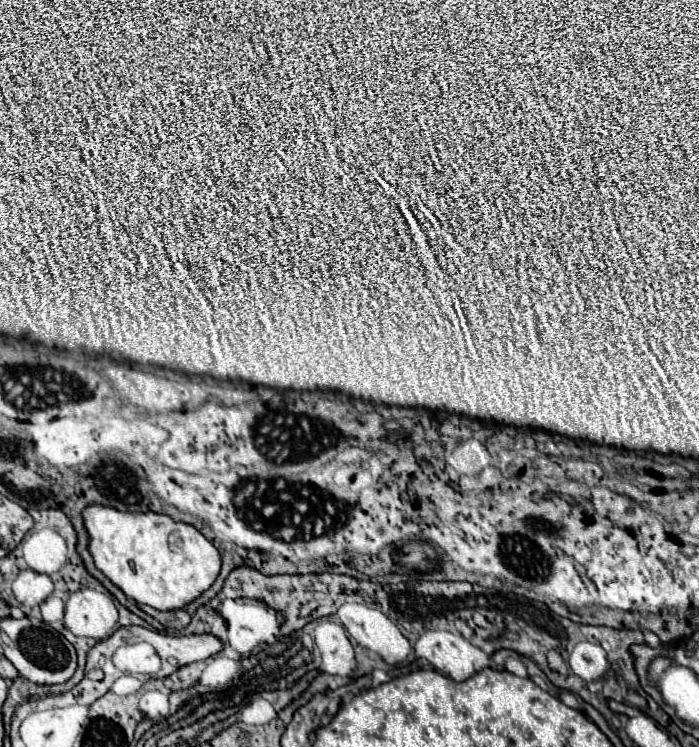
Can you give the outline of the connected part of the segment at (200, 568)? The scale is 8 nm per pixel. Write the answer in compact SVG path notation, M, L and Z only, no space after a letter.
M92 505L84 509L84 525L90 535L90 553L96 561L96 567L118 585L130 599L136 603L150 605L158 611L184 609L188 603L198 599L220 573L220 553L216 547L192 525L178 523L168 515L160 513L120 513L110 507Z

